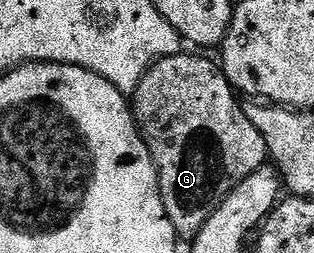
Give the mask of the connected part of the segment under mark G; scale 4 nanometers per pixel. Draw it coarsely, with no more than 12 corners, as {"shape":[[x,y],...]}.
{"shape":[[153,64],[131,93],[165,212],[197,235],[269,154],[224,71]]}

